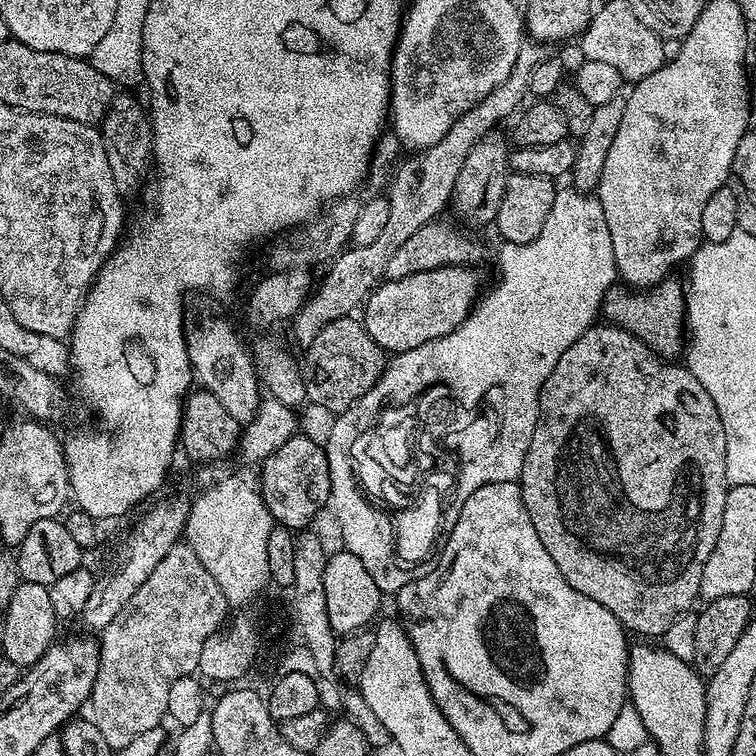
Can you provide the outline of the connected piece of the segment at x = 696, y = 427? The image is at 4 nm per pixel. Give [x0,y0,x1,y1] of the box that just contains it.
[518,322,730,638]

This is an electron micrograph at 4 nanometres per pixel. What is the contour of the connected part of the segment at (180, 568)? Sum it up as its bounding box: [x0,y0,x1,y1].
[90,542,230,749]

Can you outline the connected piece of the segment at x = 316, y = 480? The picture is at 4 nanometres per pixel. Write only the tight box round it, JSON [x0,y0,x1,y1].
[258,434,333,530]

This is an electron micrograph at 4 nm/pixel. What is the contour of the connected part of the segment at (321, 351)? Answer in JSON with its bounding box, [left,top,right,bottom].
[300,315,386,414]

